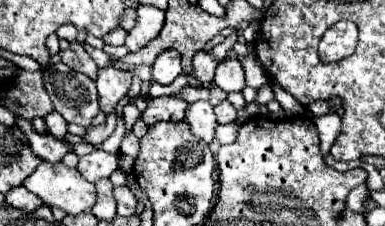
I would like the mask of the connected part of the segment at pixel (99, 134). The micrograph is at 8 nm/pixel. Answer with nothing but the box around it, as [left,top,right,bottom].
[84,112,116,146]

